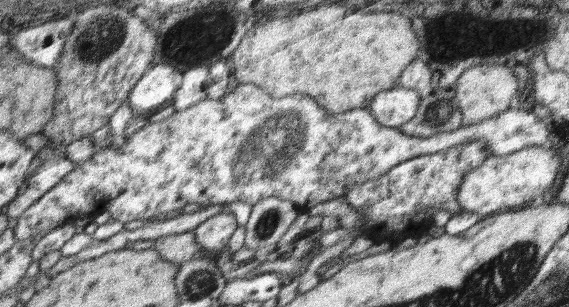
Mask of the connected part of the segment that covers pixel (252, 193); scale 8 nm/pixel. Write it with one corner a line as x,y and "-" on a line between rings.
254,83
238,84
230,93
227,93
224,97
213,100
206,98
196,105
192,105
188,109
174,112
169,118
164,121
158,121
158,123
148,123
140,130
130,137
124,145
120,148
111,148
110,150
101,149
96,152
95,155
82,166
78,166
77,169
68,175
56,188
48,192
45,197
42,197
38,203
36,203
31,209
28,209
27,213
23,214
23,217
18,218
16,229
16,236
18,241
24,239
30,239
30,237
36,237
44,232
50,233
52,230
59,228
66,223
72,223
84,215
95,216
104,211
111,213
113,220
120,221
122,223
130,223
134,220
148,220
149,218
156,216
157,214
167,214
172,211
182,210
188,204
200,204
200,206
214,206
214,205
227,205
231,202
244,202
250,206
254,206
258,201
263,200
264,197
276,197
282,200
292,201
295,207
302,211
308,211
312,207
325,203
330,199
337,199
343,197
346,194
346,190
350,190
354,185
364,184
369,180
377,179
384,176
387,172
390,172
396,165
402,164
404,161
412,160
412,157
424,156
427,154
444,152
448,149
457,147
467,143
468,141
483,141
485,147
487,147
490,156
506,156
528,147
535,147
536,145
550,145
552,141
549,139
552,131
552,125
548,121
542,121
527,107
520,110
520,108
506,109
504,113
498,113
494,117
488,117
488,120
478,121
478,123
472,123
470,125
462,125
454,131
431,137
413,137
408,134
404,134
400,128
391,128
380,124
376,117
372,117
372,112
368,108
348,109
342,113
328,113
328,109
324,109
324,106
320,105
319,101
316,101
315,97
290,97
284,96
281,98
273,98
259,88

